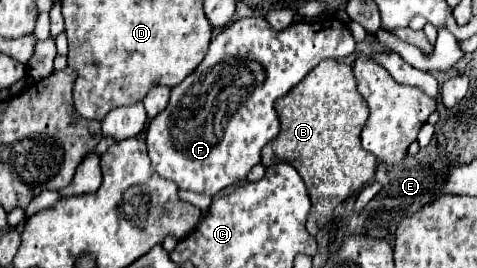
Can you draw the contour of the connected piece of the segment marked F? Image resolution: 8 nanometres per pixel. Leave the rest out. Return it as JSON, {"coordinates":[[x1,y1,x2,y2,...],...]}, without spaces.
{"coordinates":[[242,18,232,22,212,38,204,62,182,84,172,88,170,104,150,120,146,144,152,168,164,180,176,182,178,188,206,196,214,196,220,190,244,180,250,168,260,162,262,148,280,132,280,118,274,106,276,100,300,84,302,78,322,60,342,60,354,52,356,40,352,38,346,22,336,18,298,22,282,32,272,30,264,18]]}

